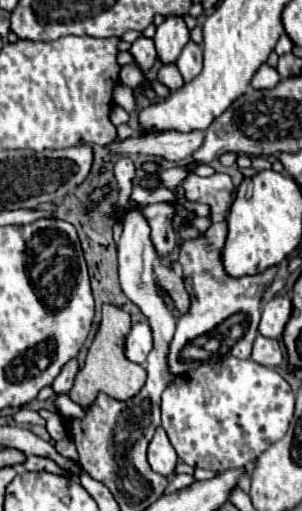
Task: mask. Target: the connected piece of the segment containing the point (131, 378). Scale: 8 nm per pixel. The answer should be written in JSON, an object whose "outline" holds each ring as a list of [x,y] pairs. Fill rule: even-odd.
{"outline":[[[106,305],[102,309],[100,329],[94,337],[90,351],[88,351],[86,365],[76,375],[74,385],[68,393],[68,397],[74,403],[78,403],[80,407],[86,409],[86,407],[90,407],[90,403],[96,401],[98,393],[106,393],[118,401],[128,401],[142,389],[142,385],[146,381],[146,371],[138,363],[128,361],[124,355],[124,339],[126,339],[128,331],[130,331],[130,315],[126,311],[114,307],[114,305]]]}

